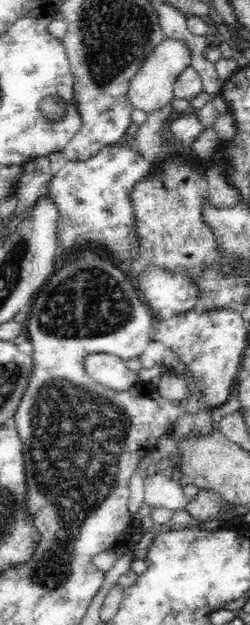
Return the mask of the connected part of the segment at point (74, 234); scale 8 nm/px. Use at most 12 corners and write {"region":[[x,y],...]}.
{"region":[[127,141],[69,160],[42,196],[64,252],[138,258],[129,194],[154,163]]}

